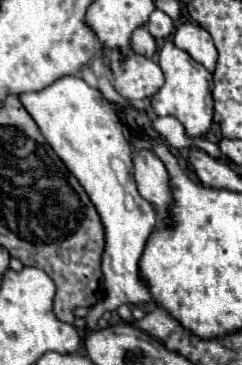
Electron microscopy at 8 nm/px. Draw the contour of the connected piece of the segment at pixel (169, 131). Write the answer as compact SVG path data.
M173 116L156 117L152 120L152 126L162 139L174 148L197 147L210 156L222 158L217 144L204 138L188 137L182 124Z

